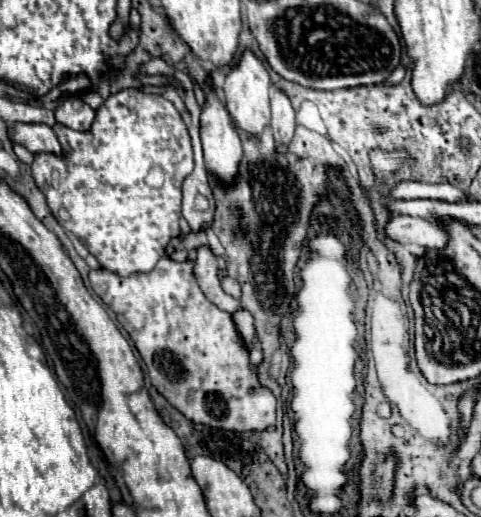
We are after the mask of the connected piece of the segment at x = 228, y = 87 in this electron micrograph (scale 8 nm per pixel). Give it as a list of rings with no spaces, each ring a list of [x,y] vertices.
[[[244,51],[240,63],[232,67],[232,71],[226,75],[222,89],[224,89],[226,111],[230,113],[230,119],[234,121],[236,129],[248,137],[260,137],[264,127],[270,123],[270,101],[268,101],[270,77],[264,63],[258,57],[254,57],[250,51]]]

